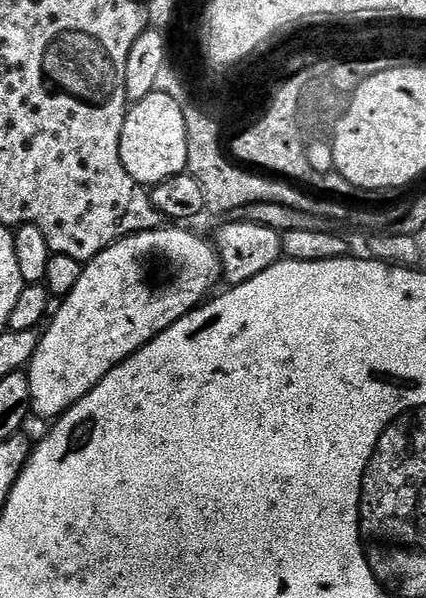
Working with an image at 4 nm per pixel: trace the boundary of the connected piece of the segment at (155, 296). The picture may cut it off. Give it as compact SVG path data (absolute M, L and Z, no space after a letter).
M163 225L129 235L83 266L76 289L64 296L59 302L62 304L59 307L57 304L52 318L45 324L28 368L30 409L35 416L49 421L57 420L69 407L81 401L113 367L136 354L144 344L151 343L189 311L201 307L215 290L214 282L219 282L220 268L213 242L209 238L201 239L182 227L185 226Z

